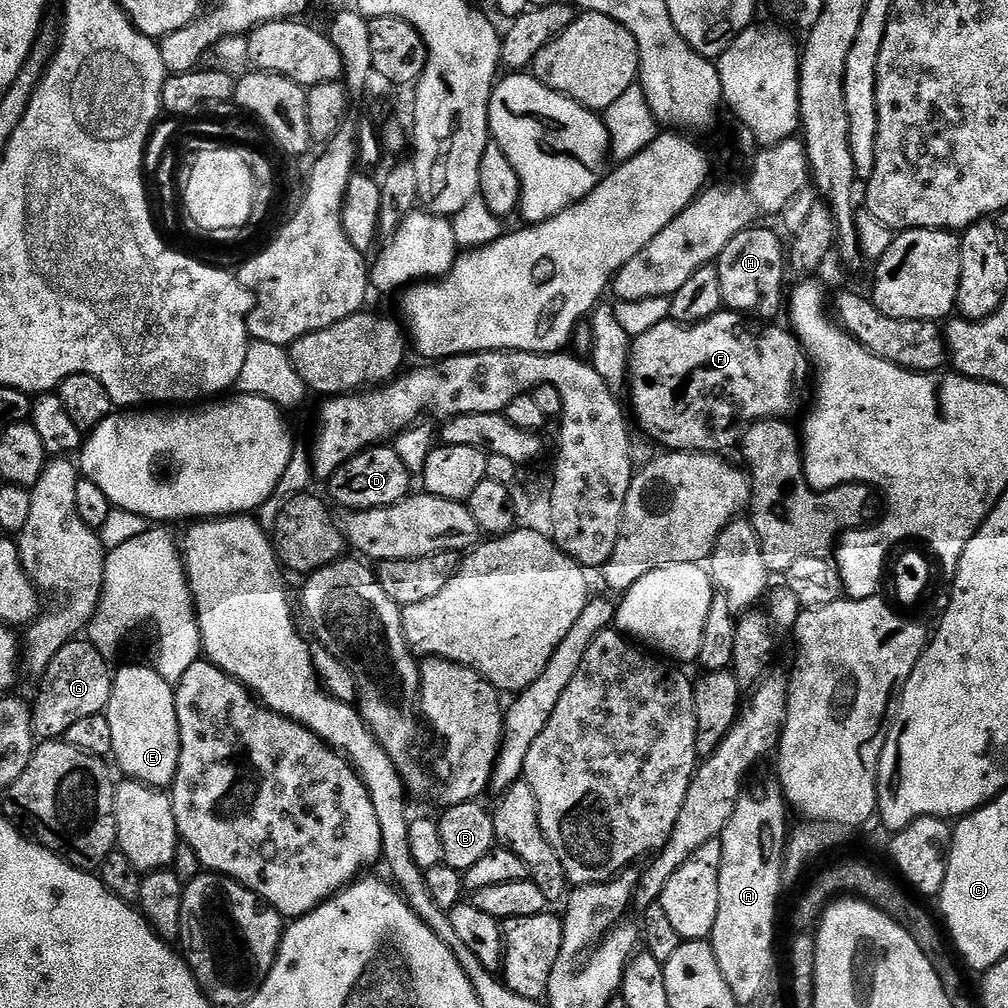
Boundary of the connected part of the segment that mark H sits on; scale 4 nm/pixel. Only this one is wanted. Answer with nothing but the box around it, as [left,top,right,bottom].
[714,226,786,314]

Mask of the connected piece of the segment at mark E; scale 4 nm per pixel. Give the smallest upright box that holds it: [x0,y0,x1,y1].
[106,664,180,789]

